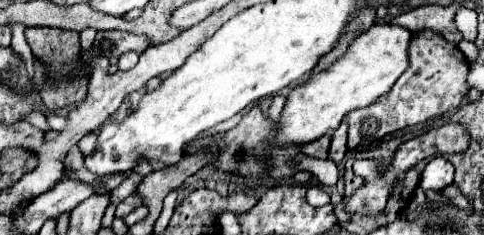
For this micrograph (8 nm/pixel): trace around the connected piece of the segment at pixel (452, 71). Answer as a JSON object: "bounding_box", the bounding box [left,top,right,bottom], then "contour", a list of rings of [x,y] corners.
{"bounding_box":[346,30,468,150],"contour":[[[424,30],[424,34],[412,36],[412,46],[408,50],[410,66],[406,74],[396,80],[396,86],[392,86],[388,98],[380,98],[380,102],[374,102],[364,110],[354,110],[352,114],[348,114],[346,122],[350,150],[356,150],[364,140],[380,140],[390,132],[420,124],[434,116],[442,116],[444,112],[458,108],[460,102],[466,98],[468,60],[454,44],[444,42],[440,34]]]}

